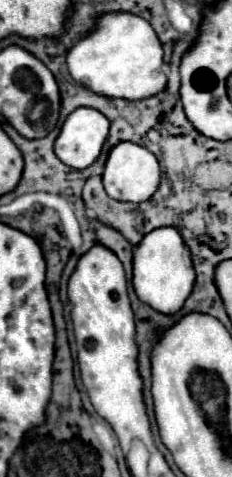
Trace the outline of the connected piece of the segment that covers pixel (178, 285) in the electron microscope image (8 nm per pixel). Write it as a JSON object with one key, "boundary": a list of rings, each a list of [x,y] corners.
{"boundary":[[[160,227],[148,233],[136,253],[134,253],[134,291],[140,301],[150,305],[162,315],[176,315],[188,295],[192,293],[192,285],[196,281],[196,273],[192,267],[192,257],[180,233],[174,227]]]}

